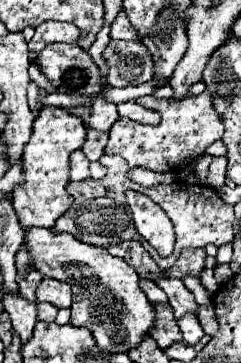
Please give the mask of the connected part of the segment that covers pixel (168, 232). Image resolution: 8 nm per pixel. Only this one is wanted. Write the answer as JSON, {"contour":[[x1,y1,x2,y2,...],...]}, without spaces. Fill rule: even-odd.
{"contour":[[129,190,125,196,139,234,159,252,159,256,171,256,175,246,175,232,165,210,141,192]]}

